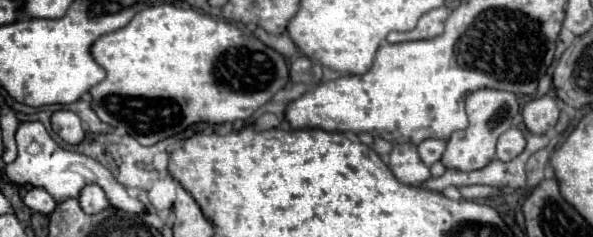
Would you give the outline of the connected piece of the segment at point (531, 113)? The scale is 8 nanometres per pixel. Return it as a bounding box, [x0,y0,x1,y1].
[521,96,559,134]

